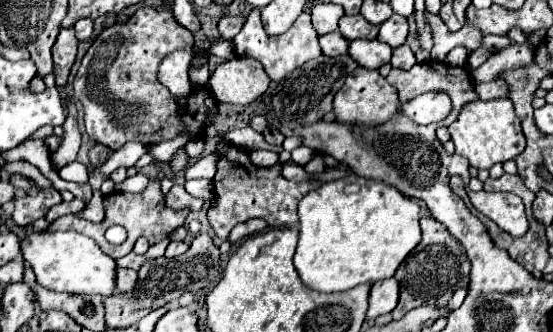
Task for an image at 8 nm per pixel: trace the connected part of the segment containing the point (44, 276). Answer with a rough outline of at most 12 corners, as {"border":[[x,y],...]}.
{"border":[[31,230],[37,284],[111,296],[115,260],[79,232]]}

